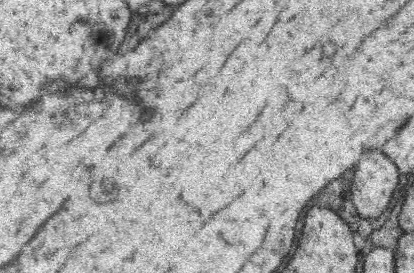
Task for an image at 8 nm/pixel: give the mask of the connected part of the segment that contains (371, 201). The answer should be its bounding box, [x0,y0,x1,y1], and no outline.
[352,150,398,219]

